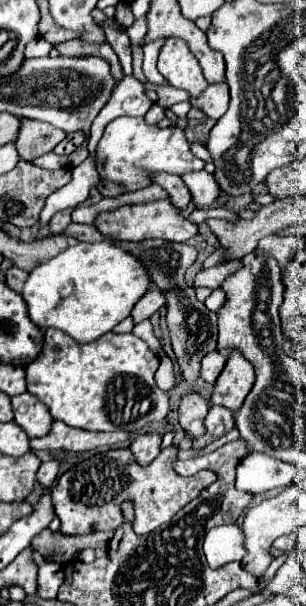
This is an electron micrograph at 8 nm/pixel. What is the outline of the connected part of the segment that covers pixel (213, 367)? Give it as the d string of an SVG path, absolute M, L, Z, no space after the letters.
M211 352L211 354L207 354L205 358L203 358L203 362L201 362L201 378L205 380L205 382L215 382L217 378L219 378L219 374L221 374L221 370L223 370L223 366L225 366L225 356L221 354L221 352Z

